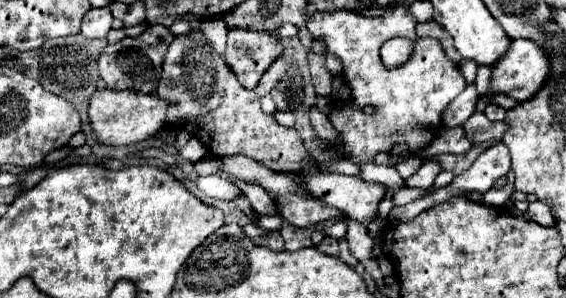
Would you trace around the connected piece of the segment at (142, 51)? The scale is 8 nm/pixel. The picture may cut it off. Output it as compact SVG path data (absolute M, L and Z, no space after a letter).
M148 26L136 38L124 38L112 46L106 46L98 60L100 78L108 84L108 88L114 88L114 90L134 90L134 92L142 92L142 94L152 94L160 80L164 54L172 40L174 40L174 36L168 28Z

